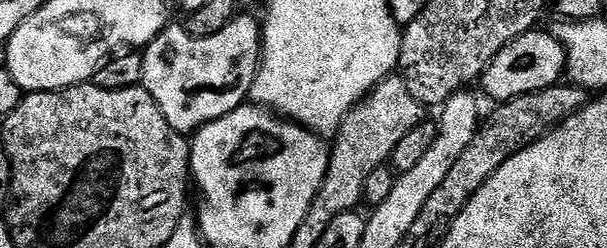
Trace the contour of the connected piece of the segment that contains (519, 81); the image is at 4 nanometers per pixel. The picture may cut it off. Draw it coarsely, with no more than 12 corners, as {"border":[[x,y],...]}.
{"border":[[551,32],[524,33],[488,64],[503,103],[549,89],[568,60]]}

